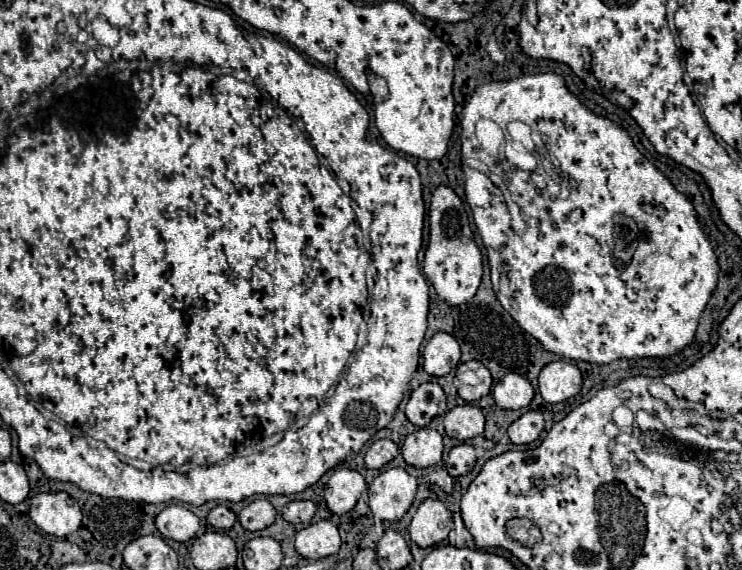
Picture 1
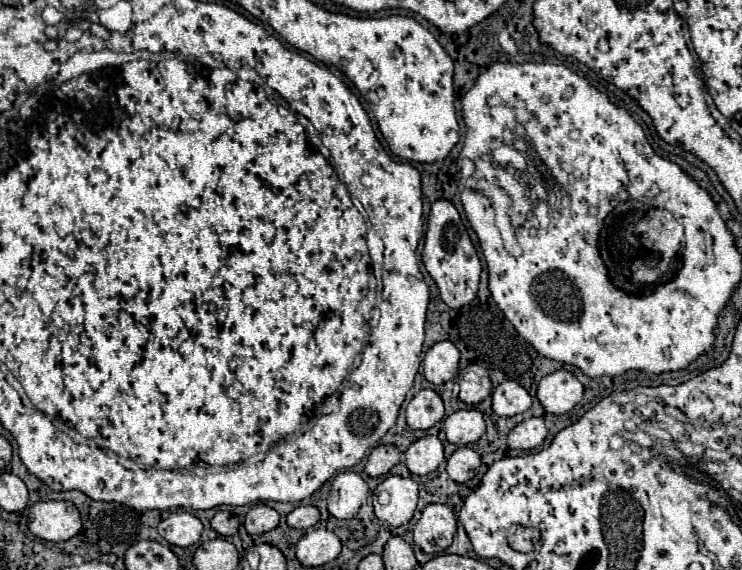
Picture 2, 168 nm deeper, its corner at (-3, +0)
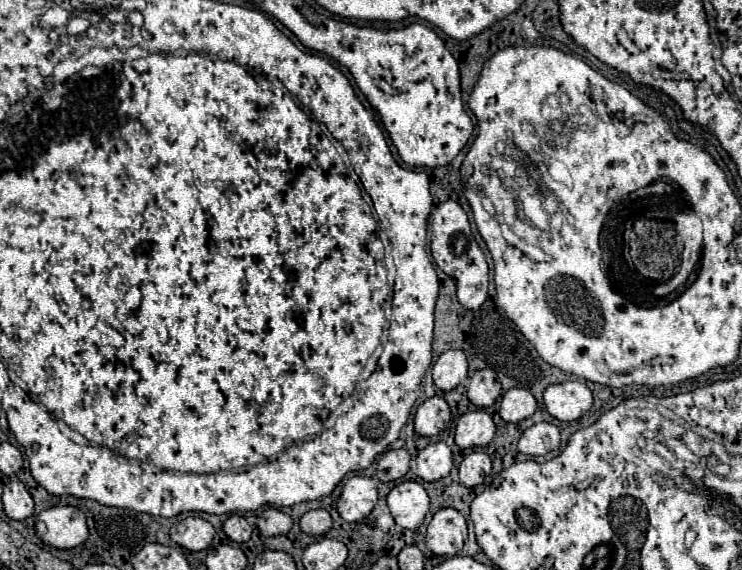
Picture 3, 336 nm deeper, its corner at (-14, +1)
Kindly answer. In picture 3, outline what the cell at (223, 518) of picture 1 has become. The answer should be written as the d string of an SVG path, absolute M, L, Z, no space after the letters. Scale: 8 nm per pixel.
M231 515L225 523L223 523L223 531L227 533L227 537L231 541L243 543L251 537L251 525L245 521L243 515Z

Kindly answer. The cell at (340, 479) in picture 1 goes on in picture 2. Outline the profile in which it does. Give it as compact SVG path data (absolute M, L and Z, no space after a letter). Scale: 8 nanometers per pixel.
M340 472L330 488L328 512L334 518L352 518L368 498L368 484L356 472Z

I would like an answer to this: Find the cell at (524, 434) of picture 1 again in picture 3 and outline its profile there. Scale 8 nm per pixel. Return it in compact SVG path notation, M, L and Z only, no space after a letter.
M535 423L523 431L519 451L525 455L547 455L559 447L559 427L553 423Z

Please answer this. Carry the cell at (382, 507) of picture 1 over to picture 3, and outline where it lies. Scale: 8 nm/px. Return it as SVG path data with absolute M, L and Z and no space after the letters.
M403 481L389 491L387 505L397 525L417 529L429 511L429 495L421 483Z

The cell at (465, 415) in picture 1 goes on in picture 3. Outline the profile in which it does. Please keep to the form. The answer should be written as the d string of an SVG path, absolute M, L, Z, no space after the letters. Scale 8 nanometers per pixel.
M471 411L457 419L455 427L455 443L461 449L471 447L485 447L495 437L495 423L493 417L485 411Z

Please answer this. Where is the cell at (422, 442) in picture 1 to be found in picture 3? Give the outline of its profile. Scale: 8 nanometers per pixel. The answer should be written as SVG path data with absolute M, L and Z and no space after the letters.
M443 441L427 445L417 455L417 475L423 481L437 481L441 477L447 477L451 467L453 467L453 453Z

